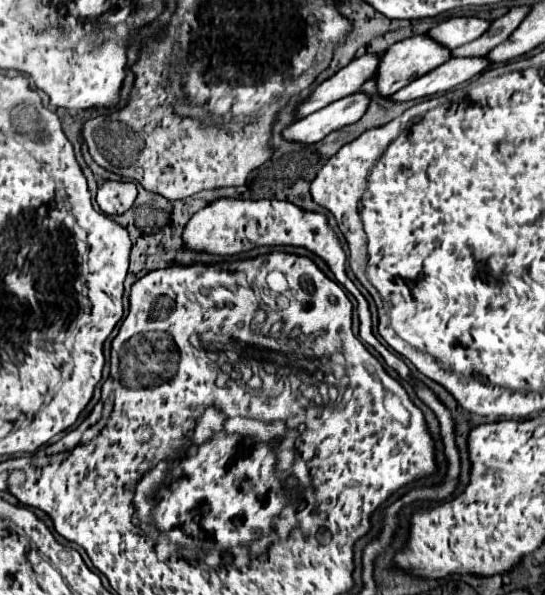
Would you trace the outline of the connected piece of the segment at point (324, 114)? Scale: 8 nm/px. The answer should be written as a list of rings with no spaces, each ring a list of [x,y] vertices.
[[[362,93],[344,97],[300,121],[294,121],[290,127],[286,127],[282,131],[282,137],[286,141],[294,141],[294,143],[302,143],[302,145],[318,143],[328,133],[332,133],[344,125],[356,123],[356,119],[360,119],[360,115],[364,115],[368,101],[370,99]]]

